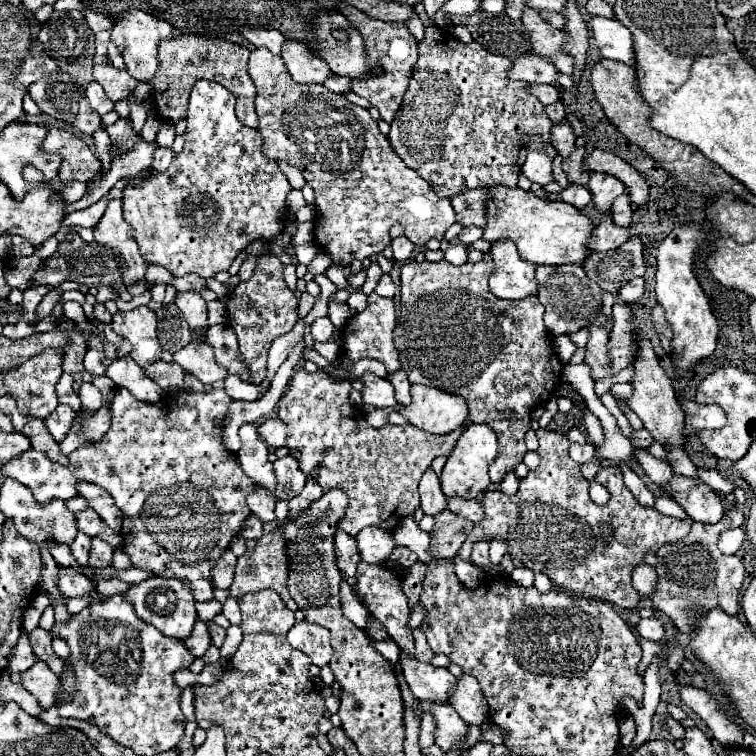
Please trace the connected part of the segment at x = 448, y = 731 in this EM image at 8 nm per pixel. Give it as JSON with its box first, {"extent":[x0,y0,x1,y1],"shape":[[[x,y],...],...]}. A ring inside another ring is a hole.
{"extent":[426,704,468,752],"shape":[[[426,704],[426,710],[430,710],[436,718],[436,744],[444,752],[452,752],[456,744],[462,744],[466,740],[468,724],[452,710],[450,704]]]}

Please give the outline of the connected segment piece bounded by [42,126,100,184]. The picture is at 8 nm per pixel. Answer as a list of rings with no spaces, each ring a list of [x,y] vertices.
[[[54,126],[42,146],[48,152],[62,154],[60,178],[64,184],[70,184],[72,180],[88,182],[94,178],[96,172],[100,172],[100,160],[94,156],[88,144],[76,134],[66,132],[64,128]]]

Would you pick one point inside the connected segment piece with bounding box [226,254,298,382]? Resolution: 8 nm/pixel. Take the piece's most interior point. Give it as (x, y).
(263, 306)

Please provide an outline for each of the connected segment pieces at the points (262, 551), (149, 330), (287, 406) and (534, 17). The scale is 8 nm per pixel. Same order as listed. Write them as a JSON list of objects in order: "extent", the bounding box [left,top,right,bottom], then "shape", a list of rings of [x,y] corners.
[{"extent":[230,530,298,610],"shape":[[[280,530],[276,534],[264,534],[258,542],[256,542],[256,548],[254,550],[248,550],[246,554],[242,554],[238,558],[238,564],[236,564],[236,574],[234,574],[234,582],[230,586],[230,596],[232,598],[242,598],[244,594],[248,592],[256,592],[256,590],[274,590],[278,592],[278,596],[284,600],[284,604],[290,608],[290,610],[298,610],[296,602],[290,598],[288,594],[288,560],[284,558],[284,538],[280,538]]]},{"extent":[112,306,162,368],"shape":[[[148,306],[130,312],[118,312],[112,318],[112,330],[132,344],[130,356],[142,368],[160,360],[162,346],[156,336],[156,314]]]},{"extent":[278,370,470,536],"shape":[[[296,370],[292,374],[290,386],[282,400],[278,402],[278,418],[288,424],[288,438],[286,446],[290,448],[296,458],[300,458],[300,468],[306,474],[312,474],[316,482],[320,482],[322,490],[330,490],[334,486],[342,488],[348,492],[350,504],[346,510],[346,516],[340,520],[340,530],[344,530],[350,536],[356,536],[362,528],[366,526],[378,526],[384,530],[394,530],[404,516],[412,514],[420,506],[420,496],[418,496],[418,482],[424,470],[432,464],[432,460],[440,454],[450,454],[456,440],[464,432],[464,428],[470,424],[468,420],[464,426],[454,430],[452,434],[436,436],[426,430],[420,430],[412,424],[386,424],[382,428],[372,428],[366,422],[366,416],[358,412],[350,402],[348,402],[348,392],[352,390],[348,380],[334,380],[326,372],[306,372],[306,370]]]},{"extent":[522,6,576,76],"shape":[[[528,6],[524,10],[522,22],[526,24],[526,30],[530,32],[534,54],[550,58],[556,64],[558,72],[572,76],[574,68],[576,68],[574,58],[562,50],[562,46],[568,42],[568,32],[550,26],[548,22],[544,22],[540,18],[538,10],[528,8]]]}]

